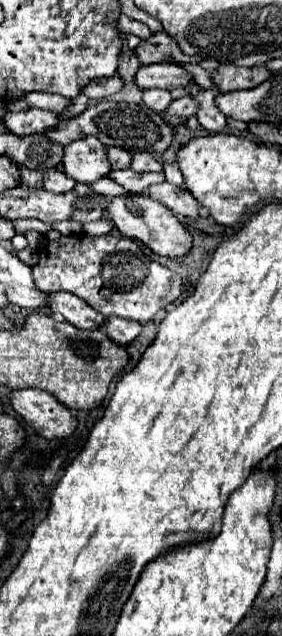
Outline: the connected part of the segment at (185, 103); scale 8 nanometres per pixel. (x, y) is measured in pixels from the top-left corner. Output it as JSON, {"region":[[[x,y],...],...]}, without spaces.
{"region":[[[185,95],[181,99],[171,101],[171,105],[165,109],[165,113],[171,117],[189,117],[189,115],[197,113],[197,103]]]}

